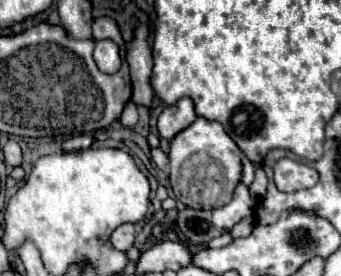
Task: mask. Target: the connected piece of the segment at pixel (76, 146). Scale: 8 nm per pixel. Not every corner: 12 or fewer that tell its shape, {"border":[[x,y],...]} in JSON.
{"border":[[81,134],[62,139],[65,152],[90,148],[93,137]]}

